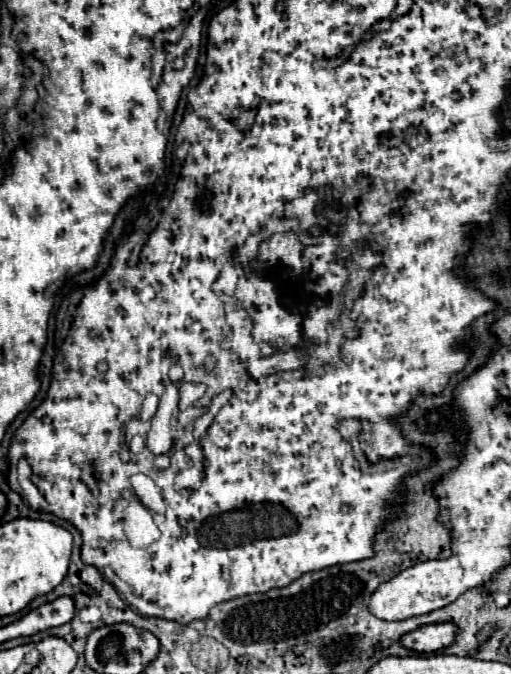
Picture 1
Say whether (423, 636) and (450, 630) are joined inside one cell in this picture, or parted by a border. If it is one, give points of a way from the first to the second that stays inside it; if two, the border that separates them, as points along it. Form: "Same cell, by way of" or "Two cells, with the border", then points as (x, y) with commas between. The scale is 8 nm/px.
Same cell, by way of (436, 633)

